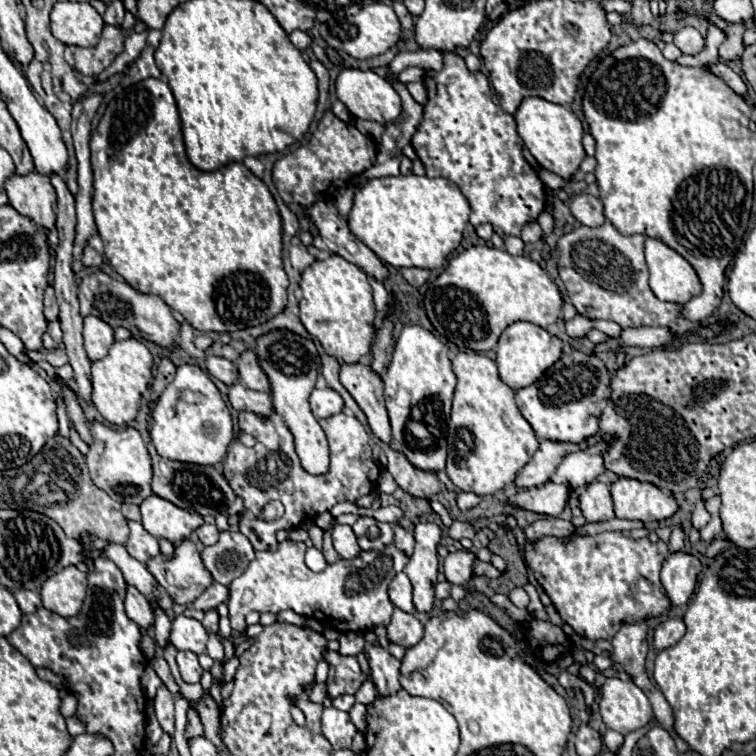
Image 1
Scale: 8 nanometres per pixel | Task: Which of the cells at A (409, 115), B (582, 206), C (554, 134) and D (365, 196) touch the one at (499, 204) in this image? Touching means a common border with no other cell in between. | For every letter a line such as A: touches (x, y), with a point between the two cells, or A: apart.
A: touches (417, 126)
B: apart
C: touches (517, 130)
D: touches (457, 187)

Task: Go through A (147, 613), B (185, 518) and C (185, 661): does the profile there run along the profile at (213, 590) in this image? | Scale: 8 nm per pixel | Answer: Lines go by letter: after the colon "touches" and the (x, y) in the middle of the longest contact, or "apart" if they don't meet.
A: apart
B: apart
C: apart

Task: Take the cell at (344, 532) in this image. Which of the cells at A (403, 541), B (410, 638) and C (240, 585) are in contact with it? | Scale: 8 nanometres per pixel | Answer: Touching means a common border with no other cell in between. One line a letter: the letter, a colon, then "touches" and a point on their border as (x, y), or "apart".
A: apart
B: apart
C: touches (352, 557)

